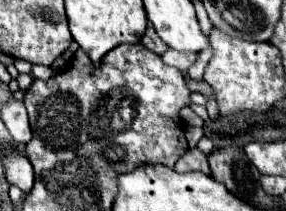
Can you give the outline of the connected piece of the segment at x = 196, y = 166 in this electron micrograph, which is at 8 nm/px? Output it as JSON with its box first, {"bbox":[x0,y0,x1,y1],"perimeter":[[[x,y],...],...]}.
{"bbox":[175,148,209,174],"perimeter":[[[193,148],[193,150],[187,150],[175,164],[175,170],[177,172],[193,172],[193,170],[199,170],[203,174],[209,174],[209,164],[207,164],[207,156]]]}

